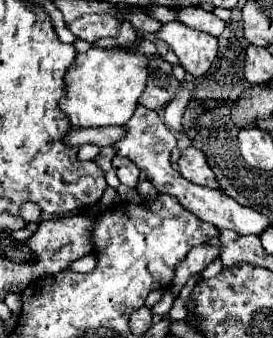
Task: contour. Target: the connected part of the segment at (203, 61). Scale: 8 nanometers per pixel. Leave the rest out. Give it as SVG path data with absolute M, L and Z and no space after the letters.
M181 22L163 24L159 32L138 33L138 37L155 43L165 40L179 58L179 64L191 76L203 76L217 58L217 38L187 28Z

